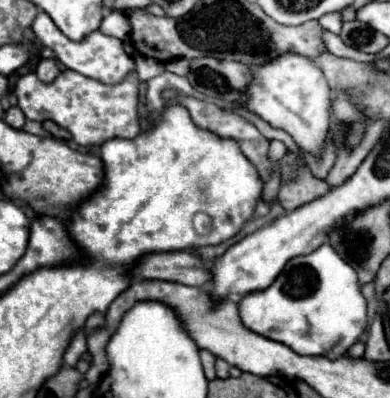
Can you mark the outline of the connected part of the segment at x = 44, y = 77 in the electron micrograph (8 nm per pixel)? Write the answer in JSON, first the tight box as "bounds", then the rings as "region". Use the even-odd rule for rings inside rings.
{"bounds":[36,60,60,84],"region":[[[40,60],[38,64],[38,70],[36,70],[36,76],[44,82],[44,84],[50,84],[54,82],[54,78],[60,74],[58,66],[56,66],[56,60]]]}

